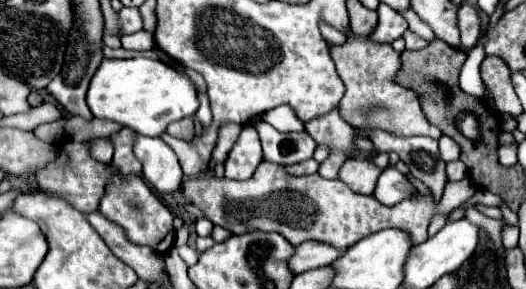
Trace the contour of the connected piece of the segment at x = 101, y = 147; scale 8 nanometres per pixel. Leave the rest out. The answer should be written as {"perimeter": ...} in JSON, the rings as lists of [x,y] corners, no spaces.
{"perimeter":[[[90,139],[90,141],[86,141],[86,145],[88,145],[90,155],[92,155],[96,161],[110,165],[112,153],[114,153],[114,147],[112,147],[110,139]]]}

